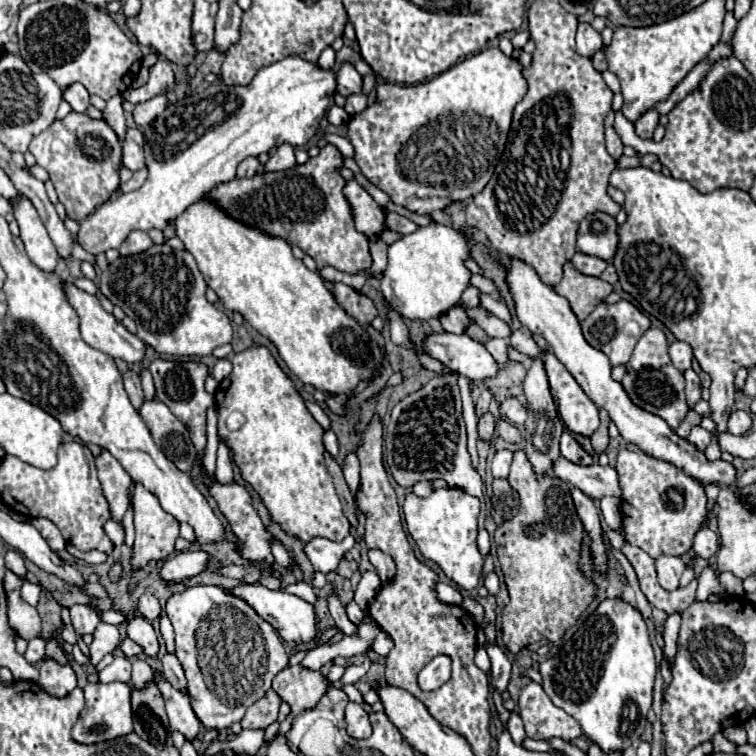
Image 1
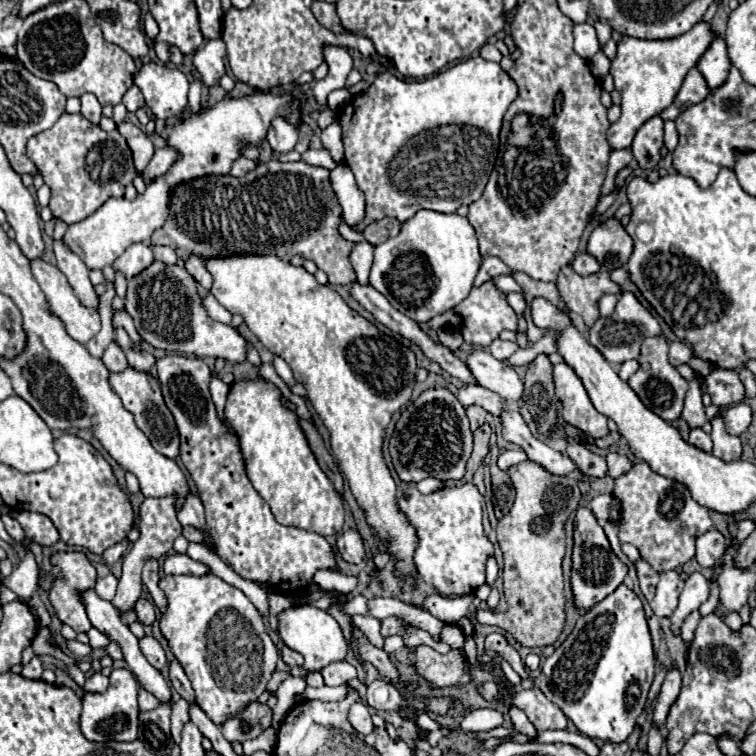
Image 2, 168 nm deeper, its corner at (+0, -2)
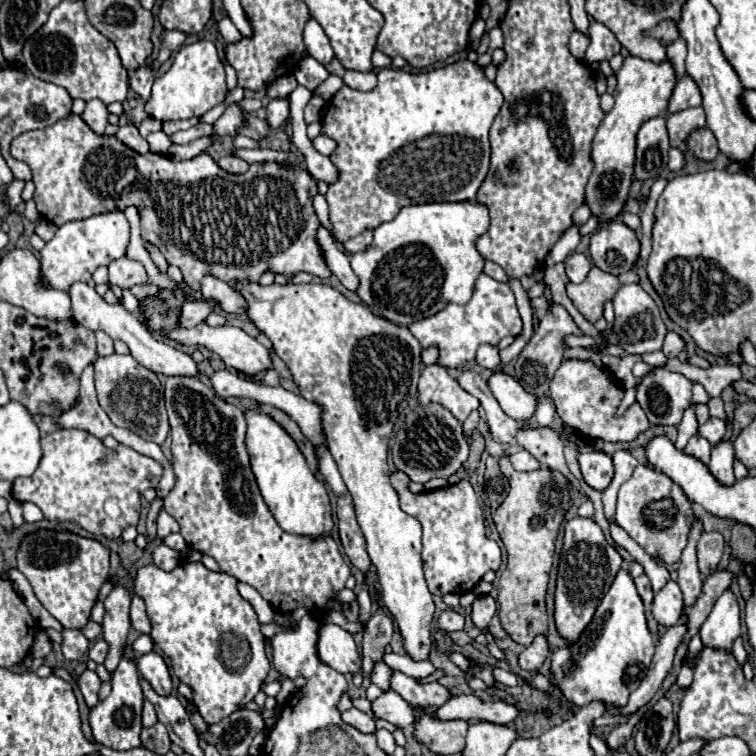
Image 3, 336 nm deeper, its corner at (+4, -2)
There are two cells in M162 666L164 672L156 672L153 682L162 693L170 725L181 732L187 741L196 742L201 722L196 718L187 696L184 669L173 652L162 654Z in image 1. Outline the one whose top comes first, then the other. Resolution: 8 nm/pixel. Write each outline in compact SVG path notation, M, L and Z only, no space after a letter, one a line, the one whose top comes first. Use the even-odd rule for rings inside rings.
M164 652L162 654L162 666L164 674L170 684L179 688L181 692L187 693L187 681L184 675L184 669L173 652Z
M156 672L153 682L156 683L160 693L162 693L170 725L175 731L181 732L187 741L196 742L201 722L192 710L187 693L172 686L163 672Z

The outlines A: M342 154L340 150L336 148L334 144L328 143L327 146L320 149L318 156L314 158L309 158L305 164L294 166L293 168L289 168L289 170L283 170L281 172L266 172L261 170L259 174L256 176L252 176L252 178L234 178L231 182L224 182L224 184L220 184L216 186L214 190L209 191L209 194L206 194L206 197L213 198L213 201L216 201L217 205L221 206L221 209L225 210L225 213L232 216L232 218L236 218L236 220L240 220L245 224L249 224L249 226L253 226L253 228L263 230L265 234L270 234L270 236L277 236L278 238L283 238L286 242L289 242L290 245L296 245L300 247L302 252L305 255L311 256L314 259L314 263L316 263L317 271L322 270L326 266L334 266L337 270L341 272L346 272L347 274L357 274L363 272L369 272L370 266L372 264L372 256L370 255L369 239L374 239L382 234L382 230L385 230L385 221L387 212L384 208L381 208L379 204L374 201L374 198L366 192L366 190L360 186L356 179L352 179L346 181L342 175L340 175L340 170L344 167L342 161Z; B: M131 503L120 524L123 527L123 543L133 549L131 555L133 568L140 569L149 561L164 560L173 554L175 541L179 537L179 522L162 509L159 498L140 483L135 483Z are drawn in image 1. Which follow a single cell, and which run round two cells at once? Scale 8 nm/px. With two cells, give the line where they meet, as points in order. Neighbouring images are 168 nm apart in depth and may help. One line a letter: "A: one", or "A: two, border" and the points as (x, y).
A: two, border (347, 181), (343, 187), (343, 193), (351, 207), (353, 222), (369, 238)
B: two, border (132, 504), (133, 526), (133, 548)

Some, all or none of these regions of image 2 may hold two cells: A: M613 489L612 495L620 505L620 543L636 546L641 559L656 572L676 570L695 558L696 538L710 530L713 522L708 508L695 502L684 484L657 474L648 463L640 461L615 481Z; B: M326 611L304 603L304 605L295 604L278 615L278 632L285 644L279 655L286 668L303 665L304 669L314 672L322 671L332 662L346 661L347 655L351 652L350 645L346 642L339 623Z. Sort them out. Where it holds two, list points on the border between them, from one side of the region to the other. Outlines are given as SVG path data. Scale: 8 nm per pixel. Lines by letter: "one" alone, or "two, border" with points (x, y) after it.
A: one
B: two, border (285, 645), (302, 656), (303, 664)

